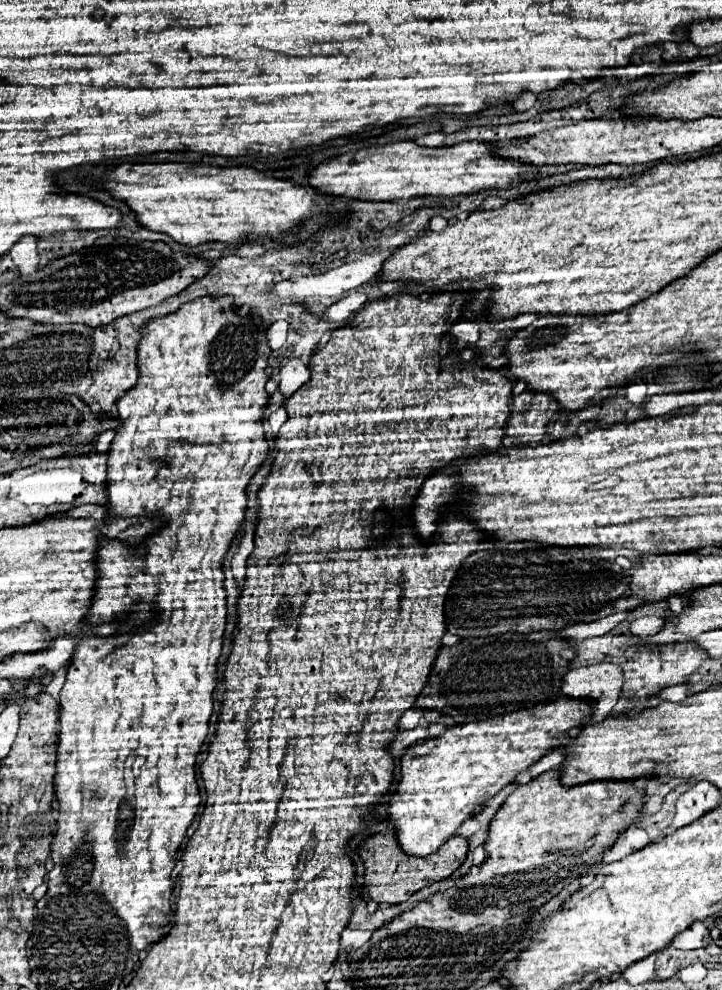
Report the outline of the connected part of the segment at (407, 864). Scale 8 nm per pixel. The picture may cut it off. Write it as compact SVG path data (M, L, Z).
M390 825L384 833L370 835L364 845L360 847L360 857L364 859L366 873L364 873L364 887L370 895L370 899L386 905L396 905L402 901L408 901L416 891L422 887L428 887L436 881L444 881L450 877L466 859L468 853L468 839L454 835L450 837L436 853L428 857L414 857L402 851L398 839L396 839L396 829Z

